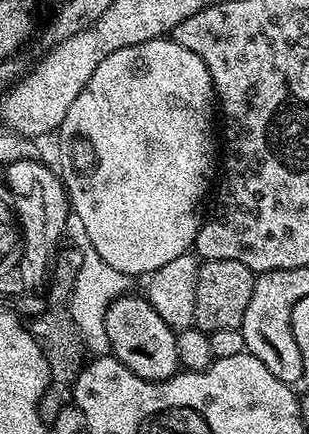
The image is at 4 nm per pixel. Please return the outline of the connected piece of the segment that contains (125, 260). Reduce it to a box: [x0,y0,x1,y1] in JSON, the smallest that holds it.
[57,38,216,277]

